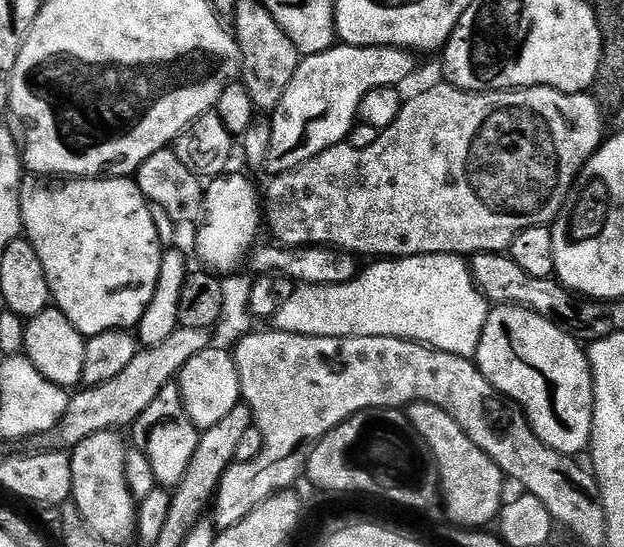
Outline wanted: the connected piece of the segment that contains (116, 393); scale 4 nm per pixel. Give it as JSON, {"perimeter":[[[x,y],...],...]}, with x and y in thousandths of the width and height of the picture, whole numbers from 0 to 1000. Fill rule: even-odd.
{"perimeter":[[[287,596],[272,618],[248,636],[229,634],[221,642],[218,654],[212,654],[212,662],[205,662],[205,669],[199,669],[199,676],[186,684],[179,698],[146,702],[133,707],[133,717],[120,715],[111,726],[111,746],[103,766],[107,814],[127,812],[149,790],[179,790],[213,779],[252,722],[284,689],[296,665],[329,636],[338,634],[337,612],[327,600]]]}

